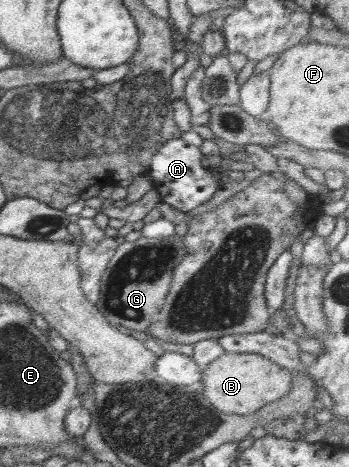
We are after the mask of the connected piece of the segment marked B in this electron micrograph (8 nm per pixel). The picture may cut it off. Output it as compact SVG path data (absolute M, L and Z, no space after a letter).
M225 353L209 362L198 389L227 414L249 415L291 392L291 371L260 354Z

